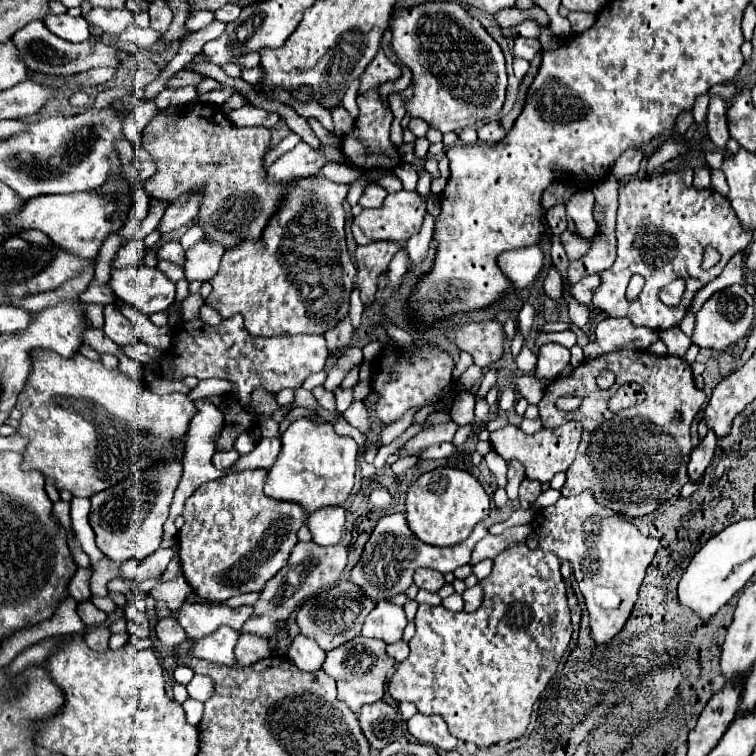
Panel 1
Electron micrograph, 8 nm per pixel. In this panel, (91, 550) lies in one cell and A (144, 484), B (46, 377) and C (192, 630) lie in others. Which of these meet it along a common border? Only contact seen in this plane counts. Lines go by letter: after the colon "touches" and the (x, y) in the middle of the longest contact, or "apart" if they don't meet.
A: touches (93, 531)
B: touches (82, 497)
C: apart

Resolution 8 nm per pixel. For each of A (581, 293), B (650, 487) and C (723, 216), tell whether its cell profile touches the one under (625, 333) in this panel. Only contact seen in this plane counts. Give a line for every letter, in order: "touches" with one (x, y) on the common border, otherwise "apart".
A: apart
B: touches (618, 350)
C: touches (633, 323)

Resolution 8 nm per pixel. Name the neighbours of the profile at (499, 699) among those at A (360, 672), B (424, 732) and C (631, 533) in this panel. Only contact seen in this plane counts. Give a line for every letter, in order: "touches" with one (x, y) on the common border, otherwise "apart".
A: touches (391, 671)
B: touches (442, 719)
C: touches (548, 552)

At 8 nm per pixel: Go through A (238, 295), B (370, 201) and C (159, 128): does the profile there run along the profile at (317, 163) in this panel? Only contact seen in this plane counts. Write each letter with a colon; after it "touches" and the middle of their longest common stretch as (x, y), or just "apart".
A: touches (308, 175)
B: apart
C: touches (277, 181)

